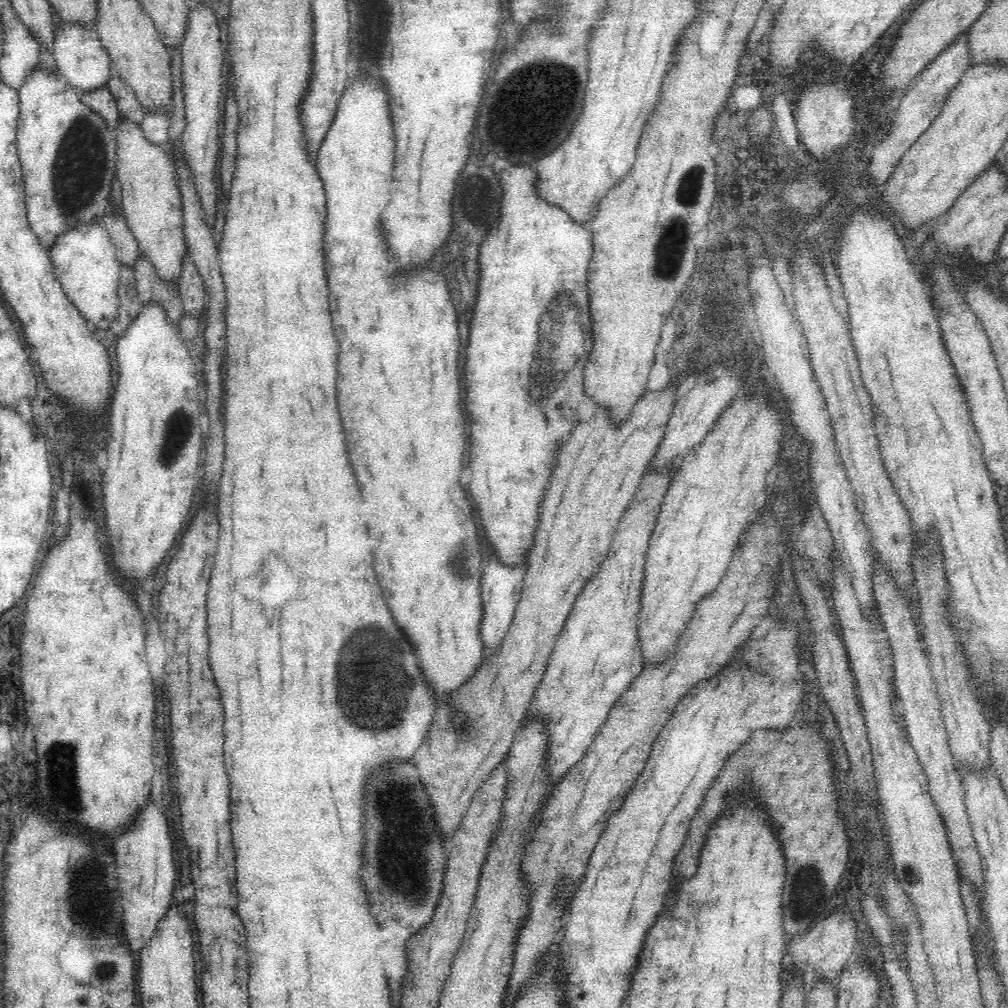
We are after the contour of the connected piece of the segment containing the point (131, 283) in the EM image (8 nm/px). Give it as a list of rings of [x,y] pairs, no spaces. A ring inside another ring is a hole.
[[[121,265],[117,295],[120,304],[119,314],[116,315],[109,329],[120,336],[127,330],[128,324],[134,320],[143,304],[138,295],[137,280],[132,267]]]

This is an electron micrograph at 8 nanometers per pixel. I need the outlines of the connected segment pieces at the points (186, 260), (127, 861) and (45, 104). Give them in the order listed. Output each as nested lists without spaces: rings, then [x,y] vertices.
[[[186,244],[182,256],[182,270],[179,272],[179,293],[184,310],[195,317],[205,311],[204,307],[204,279],[198,271],[198,265],[194,263],[188,245]]]
[[[154,798],[147,800],[146,807],[136,814],[134,824],[124,831],[123,834],[115,836],[114,848],[116,848],[116,860],[118,860],[118,880],[120,880],[119,894],[123,921],[122,932],[126,930],[126,936],[130,940],[130,950],[138,954],[151,939],[152,933],[159,927],[159,920],[166,915],[167,908],[173,901],[174,880],[174,858],[172,857],[172,838],[168,829],[168,818],[164,806],[156,803]]]
[[[36,66],[26,76],[26,82],[18,89],[18,94],[16,148],[24,174],[25,214],[41,246],[50,253],[58,236],[74,231],[81,224],[98,223],[104,227],[102,218],[109,205],[117,164],[115,129],[108,126],[100,115],[89,110],[88,106],[84,106],[84,94],[72,88],[72,83],[62,82],[58,70],[46,71],[44,66]]]

